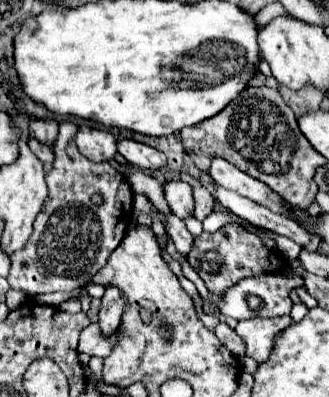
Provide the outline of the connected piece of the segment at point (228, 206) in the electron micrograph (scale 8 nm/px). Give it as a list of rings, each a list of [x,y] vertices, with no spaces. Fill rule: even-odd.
[[[215,184],[215,190],[213,190],[213,198],[219,206],[223,206],[225,210],[233,212],[235,216],[239,216],[241,220],[247,220],[251,222],[253,226],[261,226],[261,228],[267,228],[267,230],[273,230],[281,236],[287,236],[291,238],[293,242],[297,244],[307,244],[311,240],[311,234],[305,232],[303,228],[299,228],[297,224],[293,224],[291,220],[283,220],[283,216],[277,216],[273,212],[269,212],[267,208],[261,208],[257,204],[253,204],[251,200],[245,200],[243,196],[237,196],[235,192],[231,190],[225,190],[223,186],[217,186]]]

